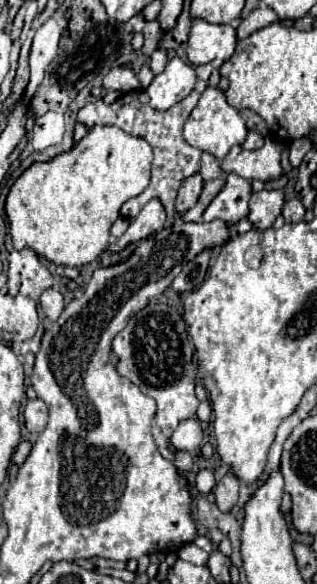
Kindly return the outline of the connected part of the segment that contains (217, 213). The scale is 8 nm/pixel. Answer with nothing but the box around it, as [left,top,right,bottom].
[203,174,251,226]

